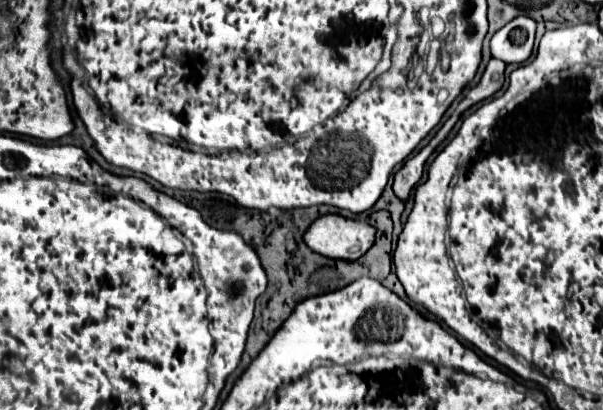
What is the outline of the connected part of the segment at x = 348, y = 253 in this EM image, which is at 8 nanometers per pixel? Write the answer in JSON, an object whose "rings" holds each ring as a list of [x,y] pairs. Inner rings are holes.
{"rings":[[[325,214],[309,226],[305,232],[305,244],[317,254],[353,262],[373,246],[375,232],[377,228],[369,222]]]}

